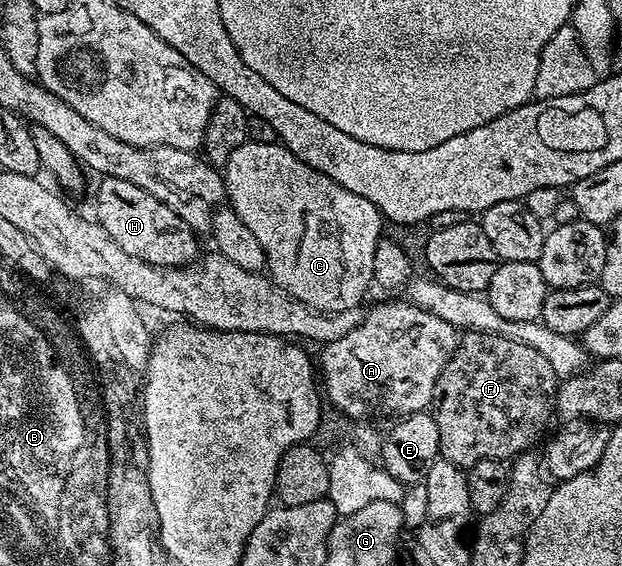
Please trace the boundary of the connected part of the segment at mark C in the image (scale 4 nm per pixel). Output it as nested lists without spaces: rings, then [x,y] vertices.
[[[249,140],[242,143],[230,152],[222,173],[227,205],[242,216],[242,224],[258,236],[267,273],[276,285],[287,294],[293,294],[298,301],[314,304],[322,314],[337,314],[361,305],[359,302],[368,286],[373,285],[374,254],[382,239],[382,215],[378,207],[370,204],[370,200],[362,200],[362,196],[354,196],[354,192],[342,188],[342,184],[330,180],[330,176],[322,176],[322,172],[310,168],[310,164],[302,164],[302,160],[279,141],[262,144]]]

